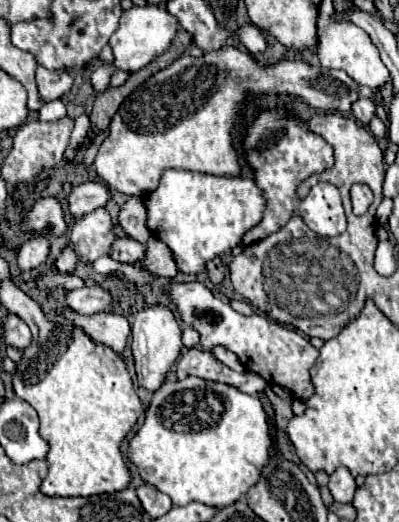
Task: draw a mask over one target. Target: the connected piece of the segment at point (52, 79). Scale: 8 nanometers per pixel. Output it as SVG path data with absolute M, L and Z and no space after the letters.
M38 64L36 82L38 82L42 100L50 102L50 100L58 100L62 94L66 94L72 88L74 78L68 74L68 70L48 70Z

